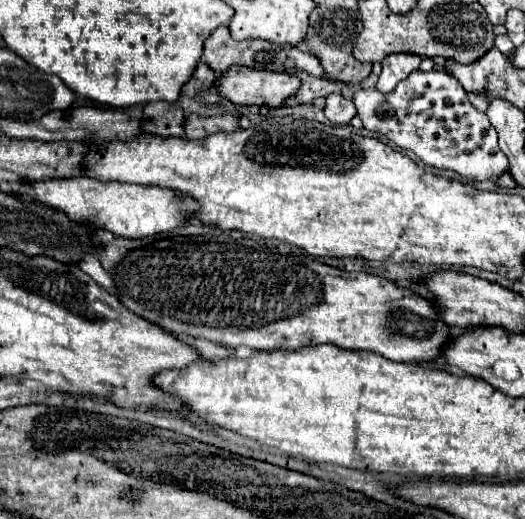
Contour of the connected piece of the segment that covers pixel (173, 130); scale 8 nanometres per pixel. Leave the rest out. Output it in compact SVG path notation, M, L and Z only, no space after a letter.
M152 102L144 108L144 120L142 120L144 132L162 136L162 138L186 138L184 132L184 114L180 104L166 104L166 102Z

